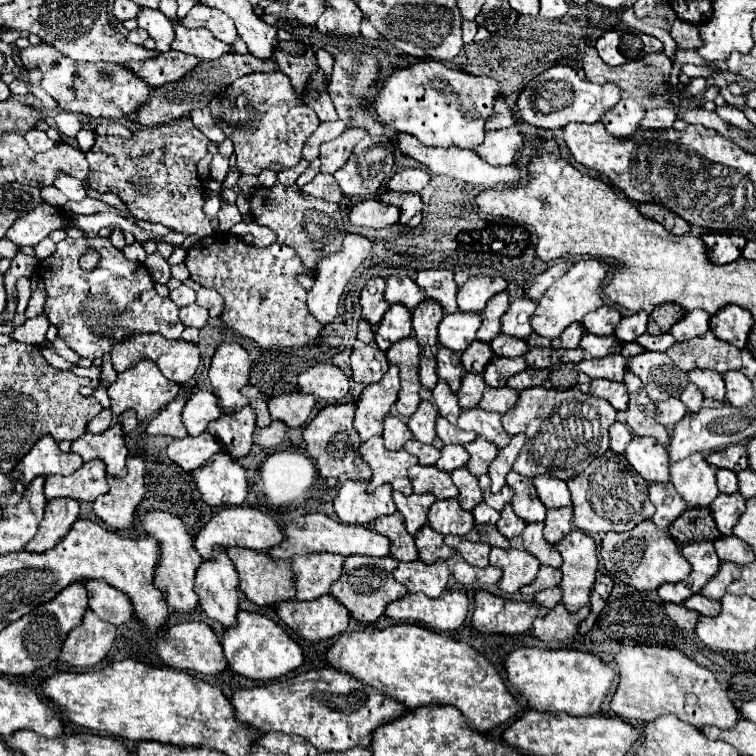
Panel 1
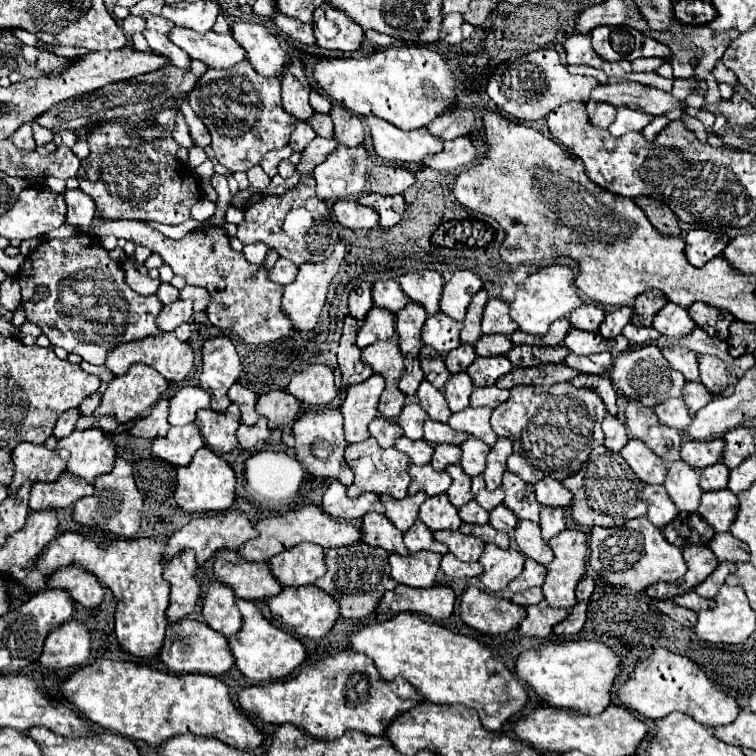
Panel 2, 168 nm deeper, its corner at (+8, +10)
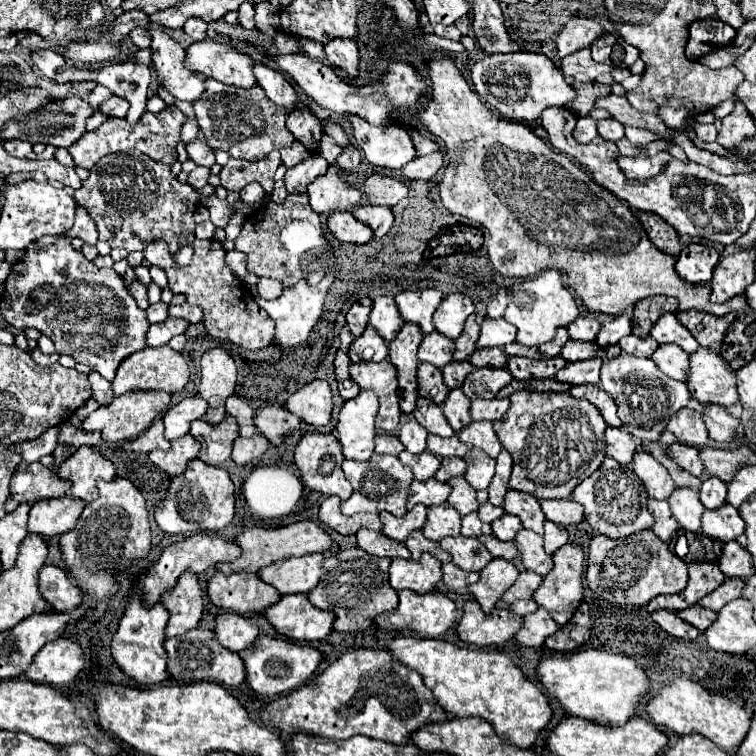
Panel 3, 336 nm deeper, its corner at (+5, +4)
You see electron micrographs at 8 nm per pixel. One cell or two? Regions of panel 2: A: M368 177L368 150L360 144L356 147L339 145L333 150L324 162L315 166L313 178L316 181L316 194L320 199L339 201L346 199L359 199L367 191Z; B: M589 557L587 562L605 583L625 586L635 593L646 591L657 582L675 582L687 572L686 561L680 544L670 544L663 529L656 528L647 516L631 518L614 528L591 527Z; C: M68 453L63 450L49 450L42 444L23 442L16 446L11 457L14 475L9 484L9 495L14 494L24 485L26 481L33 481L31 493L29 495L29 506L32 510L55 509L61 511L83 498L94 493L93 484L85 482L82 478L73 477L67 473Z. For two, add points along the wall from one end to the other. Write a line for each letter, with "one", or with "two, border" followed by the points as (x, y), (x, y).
A: one
B: one
C: two, border (65, 471), (53, 481), (33, 482)

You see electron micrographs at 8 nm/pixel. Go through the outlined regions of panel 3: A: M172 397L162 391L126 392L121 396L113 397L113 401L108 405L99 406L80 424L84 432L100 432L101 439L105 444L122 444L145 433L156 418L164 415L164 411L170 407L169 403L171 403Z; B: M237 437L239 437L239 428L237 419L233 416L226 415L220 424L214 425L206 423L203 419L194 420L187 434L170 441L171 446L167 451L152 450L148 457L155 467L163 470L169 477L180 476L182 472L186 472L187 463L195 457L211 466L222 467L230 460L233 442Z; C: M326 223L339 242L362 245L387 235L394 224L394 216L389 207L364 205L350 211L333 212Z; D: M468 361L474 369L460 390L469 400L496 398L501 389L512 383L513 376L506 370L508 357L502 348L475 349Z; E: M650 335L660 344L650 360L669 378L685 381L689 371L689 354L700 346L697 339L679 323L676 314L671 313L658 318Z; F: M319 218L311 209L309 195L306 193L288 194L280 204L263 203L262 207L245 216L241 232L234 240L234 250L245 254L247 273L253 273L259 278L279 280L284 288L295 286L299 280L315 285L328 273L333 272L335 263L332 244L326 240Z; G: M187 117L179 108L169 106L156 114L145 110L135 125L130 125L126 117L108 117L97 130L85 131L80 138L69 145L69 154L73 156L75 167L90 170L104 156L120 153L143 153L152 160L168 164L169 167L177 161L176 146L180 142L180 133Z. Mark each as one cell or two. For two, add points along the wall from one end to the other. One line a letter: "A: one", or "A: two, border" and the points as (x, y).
A: one
B: two, border (188, 433), (201, 445), (201, 449), (196, 456)
C: two, border (351, 210), (352, 215), (371, 230), (373, 238)
D: two, border (505, 368), (483, 366), (474, 369)
E: two, border (660, 345), (668, 342), (676, 343), (688, 354)
F: one
G: one

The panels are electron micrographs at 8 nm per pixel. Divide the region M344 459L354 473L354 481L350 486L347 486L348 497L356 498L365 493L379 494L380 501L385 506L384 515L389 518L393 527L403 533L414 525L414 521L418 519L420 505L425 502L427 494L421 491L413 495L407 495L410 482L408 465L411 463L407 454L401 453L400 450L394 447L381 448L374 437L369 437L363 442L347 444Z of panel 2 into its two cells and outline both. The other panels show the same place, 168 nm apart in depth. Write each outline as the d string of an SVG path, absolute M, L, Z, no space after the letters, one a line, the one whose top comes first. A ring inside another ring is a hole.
M369 437L363 442L347 444L344 459L354 473L354 481L347 486L348 497L356 498L365 493L390 494L396 499L407 496L410 482L408 465L411 463L407 454L401 453L394 447L381 448L374 437Z
M423 491L401 499L396 499L390 494L380 495L380 501L385 506L385 517L389 518L393 527L402 533L414 525L414 521L418 519L420 505L425 502L426 498L427 494Z

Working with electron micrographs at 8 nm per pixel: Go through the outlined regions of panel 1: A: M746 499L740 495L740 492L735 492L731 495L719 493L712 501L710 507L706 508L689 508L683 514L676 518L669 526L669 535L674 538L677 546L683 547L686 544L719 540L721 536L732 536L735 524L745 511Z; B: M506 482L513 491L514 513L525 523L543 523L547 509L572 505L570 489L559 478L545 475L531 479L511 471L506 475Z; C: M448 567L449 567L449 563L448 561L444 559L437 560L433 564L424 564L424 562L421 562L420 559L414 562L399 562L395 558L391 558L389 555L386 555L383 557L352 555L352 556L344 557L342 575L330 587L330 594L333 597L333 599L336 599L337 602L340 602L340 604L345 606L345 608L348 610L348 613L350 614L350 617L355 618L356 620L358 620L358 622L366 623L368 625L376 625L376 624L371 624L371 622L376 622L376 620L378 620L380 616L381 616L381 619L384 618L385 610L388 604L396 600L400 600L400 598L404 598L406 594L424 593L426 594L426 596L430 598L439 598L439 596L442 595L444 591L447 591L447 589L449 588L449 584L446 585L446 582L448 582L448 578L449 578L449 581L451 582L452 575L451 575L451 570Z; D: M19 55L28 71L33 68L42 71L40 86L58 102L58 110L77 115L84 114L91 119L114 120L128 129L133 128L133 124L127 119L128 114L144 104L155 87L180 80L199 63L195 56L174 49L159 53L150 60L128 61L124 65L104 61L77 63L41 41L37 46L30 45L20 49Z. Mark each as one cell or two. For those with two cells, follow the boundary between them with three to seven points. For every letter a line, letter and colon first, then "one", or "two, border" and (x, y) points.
A: two, border (709, 507), (708, 511), (721, 535)
B: two, border (533, 479), (532, 483), (536, 493), (540, 501), (547, 508)
C: two, border (399, 562), (393, 569), (392, 575), (405, 587), (408, 593)
D: two, border (124, 65), (127, 70), (131, 71), (152, 89)

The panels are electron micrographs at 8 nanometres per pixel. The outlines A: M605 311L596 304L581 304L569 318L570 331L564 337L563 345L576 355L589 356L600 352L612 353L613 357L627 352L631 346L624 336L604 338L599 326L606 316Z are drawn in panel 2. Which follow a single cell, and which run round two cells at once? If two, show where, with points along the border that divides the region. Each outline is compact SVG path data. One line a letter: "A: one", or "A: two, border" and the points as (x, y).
A: two, border (571, 327), (585, 329), (598, 331)

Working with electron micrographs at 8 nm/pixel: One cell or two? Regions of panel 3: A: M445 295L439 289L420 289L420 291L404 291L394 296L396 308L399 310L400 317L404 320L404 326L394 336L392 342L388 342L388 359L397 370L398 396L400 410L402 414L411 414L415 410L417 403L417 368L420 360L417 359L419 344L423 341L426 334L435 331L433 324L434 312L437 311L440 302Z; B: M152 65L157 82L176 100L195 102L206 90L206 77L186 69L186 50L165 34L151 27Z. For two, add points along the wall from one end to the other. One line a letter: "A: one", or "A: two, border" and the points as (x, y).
A: two, border (404, 323), (413, 323), (420, 330), (423, 337)
B: one

